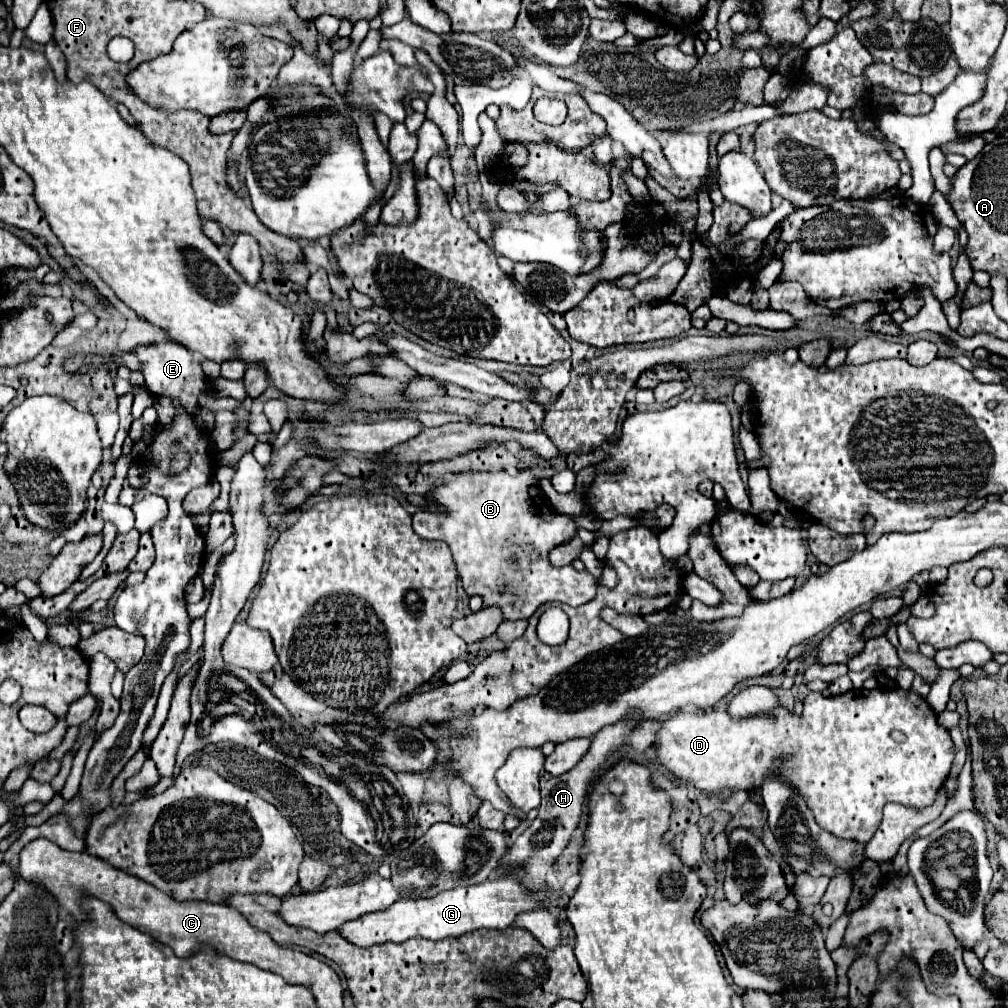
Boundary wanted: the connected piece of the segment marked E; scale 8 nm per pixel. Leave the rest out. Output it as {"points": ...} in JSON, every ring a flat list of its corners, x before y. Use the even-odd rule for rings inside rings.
{"points":[[160,341,160,343,152,343,152,345,134,347,132,353,138,357,140,369,142,369,144,377,148,379,148,389,154,395,180,399,180,405,184,409,188,409,190,413,198,411,198,397,208,389,208,385,206,385,206,377,204,377,200,363,196,363,192,359,192,353,186,347,182,347,180,343,174,343,174,341]]}

